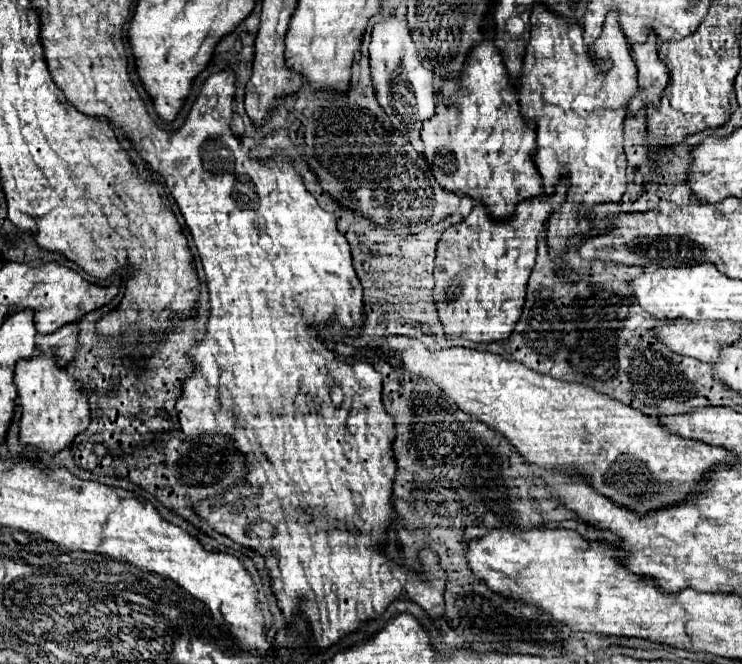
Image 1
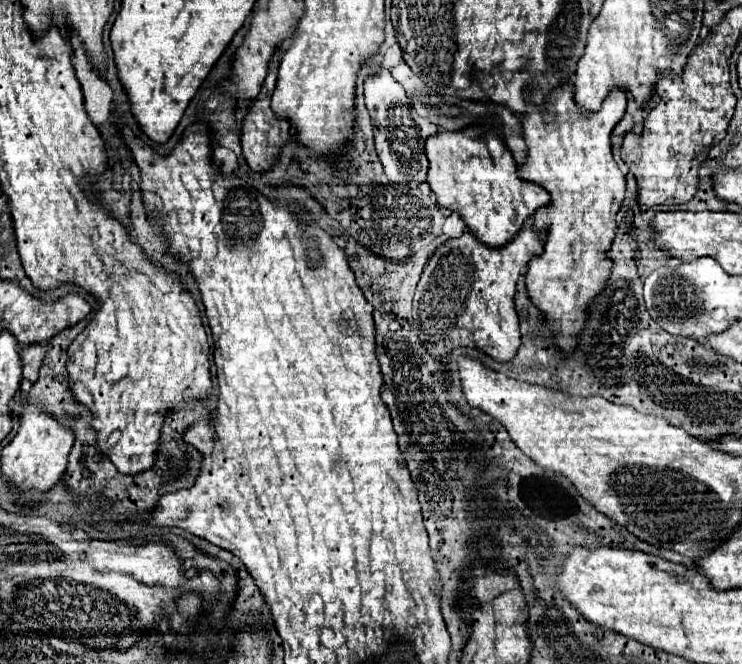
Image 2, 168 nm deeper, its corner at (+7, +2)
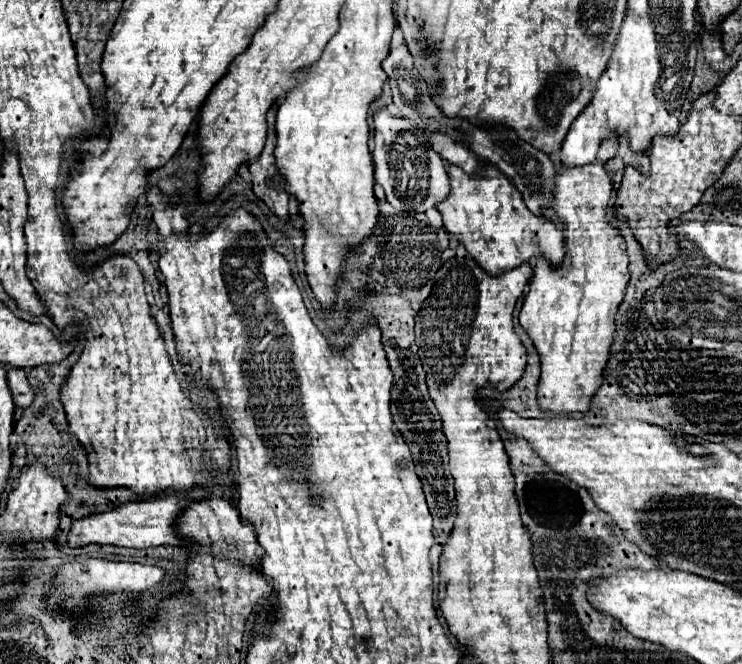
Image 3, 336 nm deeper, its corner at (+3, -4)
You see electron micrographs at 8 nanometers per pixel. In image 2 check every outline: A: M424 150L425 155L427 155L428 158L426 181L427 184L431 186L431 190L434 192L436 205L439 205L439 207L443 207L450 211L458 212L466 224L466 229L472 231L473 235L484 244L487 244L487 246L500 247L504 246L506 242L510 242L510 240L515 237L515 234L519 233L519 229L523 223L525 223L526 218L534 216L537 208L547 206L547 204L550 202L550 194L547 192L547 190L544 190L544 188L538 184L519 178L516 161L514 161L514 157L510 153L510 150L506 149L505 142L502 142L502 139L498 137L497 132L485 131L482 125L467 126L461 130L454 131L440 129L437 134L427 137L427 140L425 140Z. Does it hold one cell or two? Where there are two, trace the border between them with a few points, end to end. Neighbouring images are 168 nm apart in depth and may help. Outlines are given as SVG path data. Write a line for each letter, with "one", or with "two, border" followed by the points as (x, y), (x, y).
A: one

